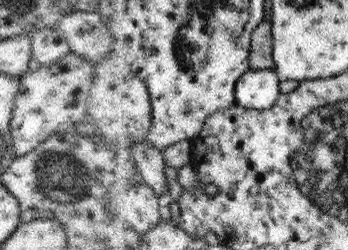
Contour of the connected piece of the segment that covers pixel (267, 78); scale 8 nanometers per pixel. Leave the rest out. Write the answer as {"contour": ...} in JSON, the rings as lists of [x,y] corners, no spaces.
{"contour":[[[277,70],[247,71],[237,85],[238,105],[250,109],[272,109],[283,95]]]}

